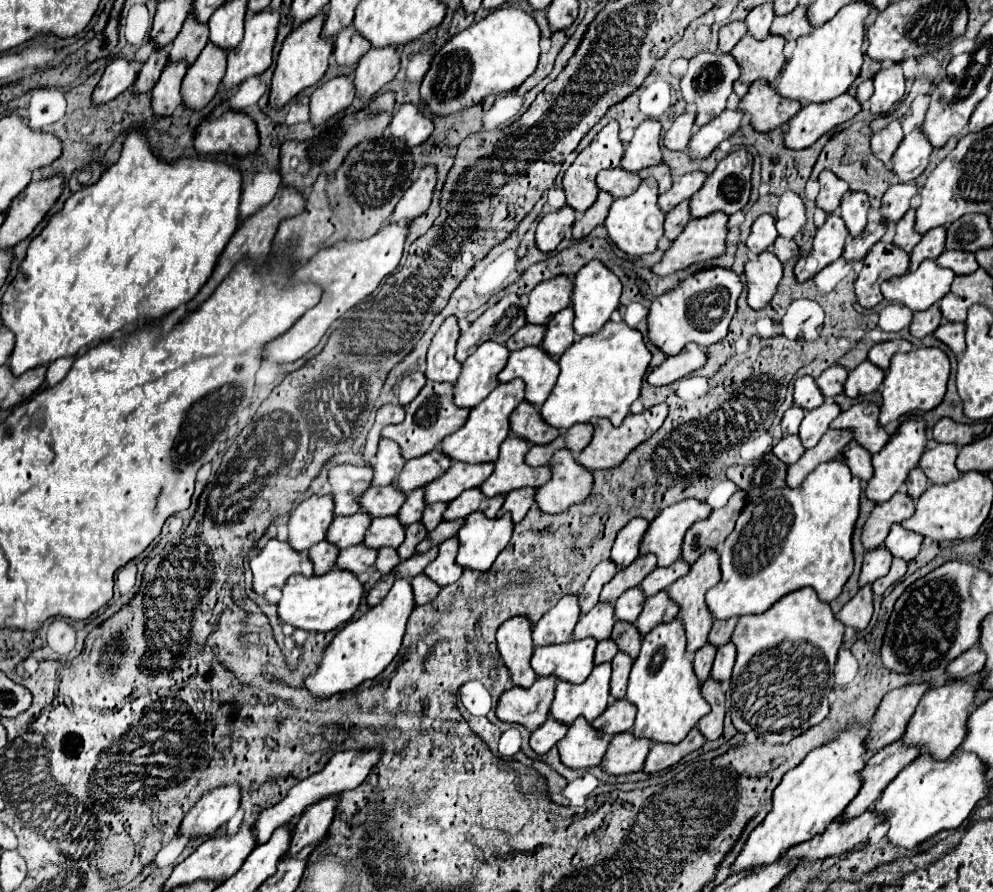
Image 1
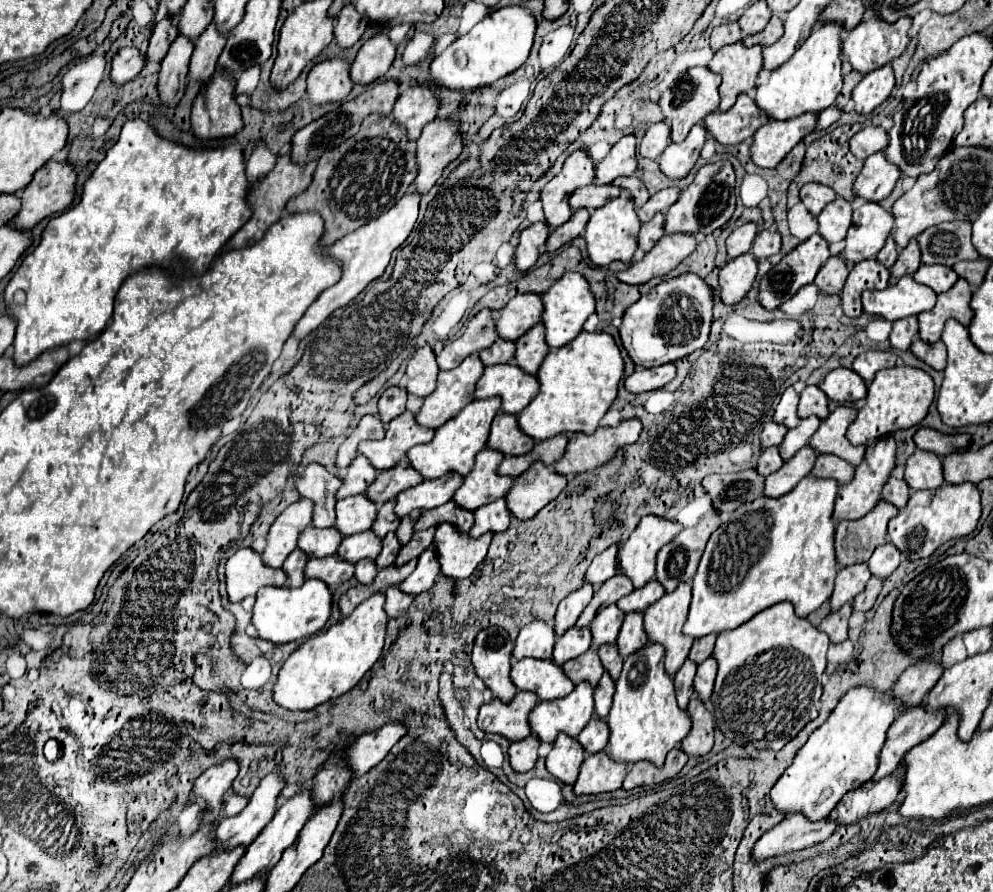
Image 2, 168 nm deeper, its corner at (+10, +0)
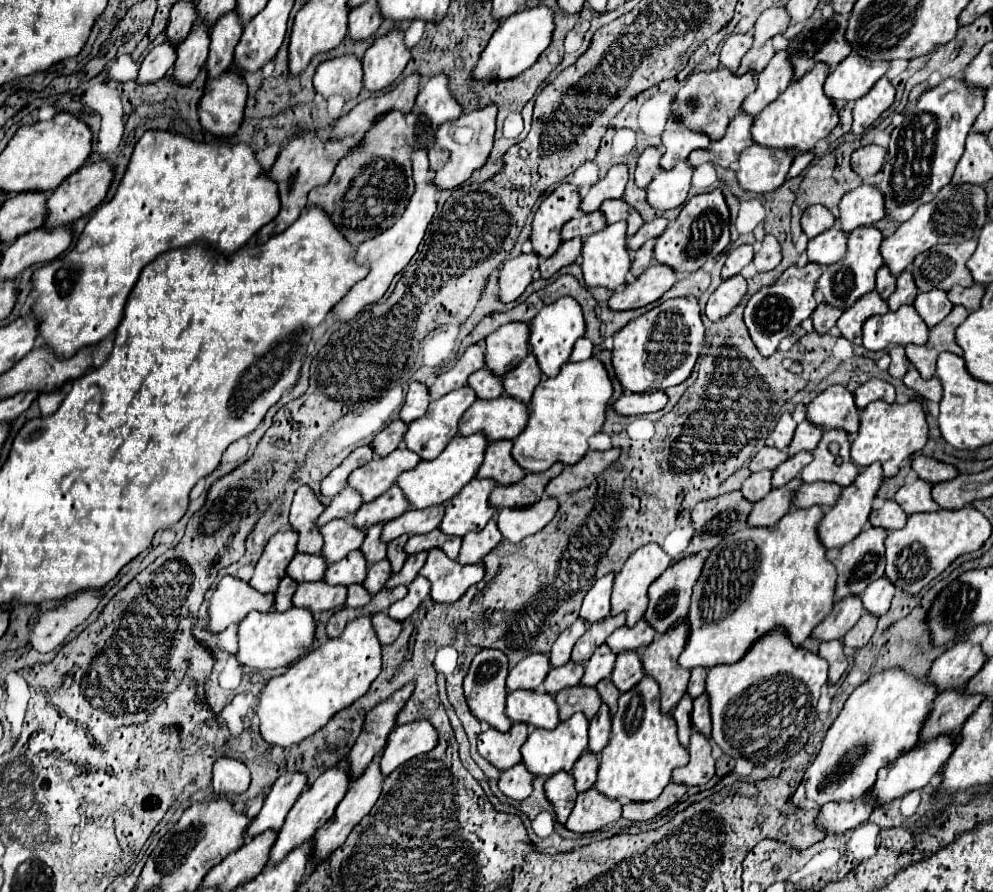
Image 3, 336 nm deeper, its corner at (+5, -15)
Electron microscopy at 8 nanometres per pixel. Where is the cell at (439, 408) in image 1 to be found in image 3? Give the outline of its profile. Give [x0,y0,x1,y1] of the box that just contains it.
[347,449,419,503]

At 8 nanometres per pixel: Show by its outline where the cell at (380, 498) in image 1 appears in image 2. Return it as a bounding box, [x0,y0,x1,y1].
[336,494,378,534]

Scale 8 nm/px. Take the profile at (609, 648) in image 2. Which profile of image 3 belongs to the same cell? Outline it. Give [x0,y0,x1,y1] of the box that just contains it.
[595,679,619,715]

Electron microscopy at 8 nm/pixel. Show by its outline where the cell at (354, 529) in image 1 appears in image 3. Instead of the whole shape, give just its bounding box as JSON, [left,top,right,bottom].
[287,553,327,583]

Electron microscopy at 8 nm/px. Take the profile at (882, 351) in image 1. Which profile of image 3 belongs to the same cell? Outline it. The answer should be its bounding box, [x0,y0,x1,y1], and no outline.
[855,379,895,409]

